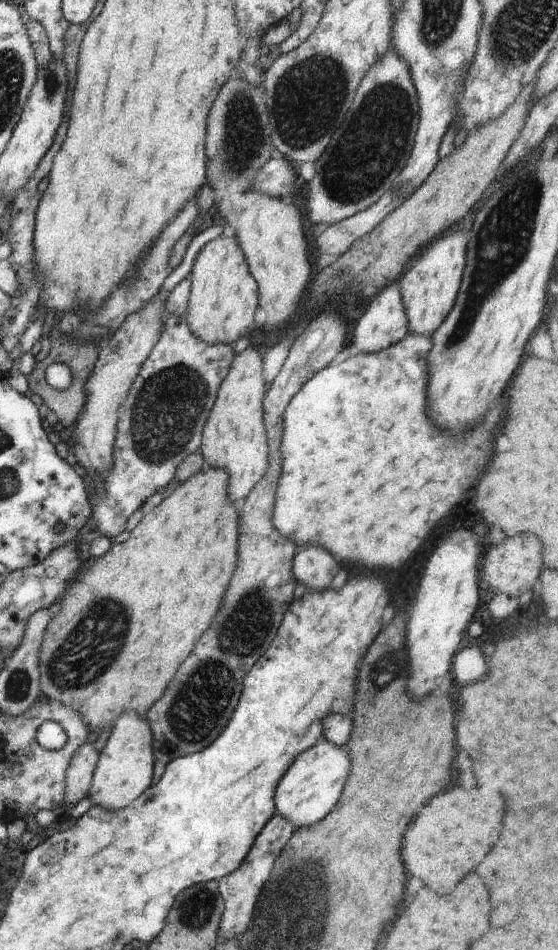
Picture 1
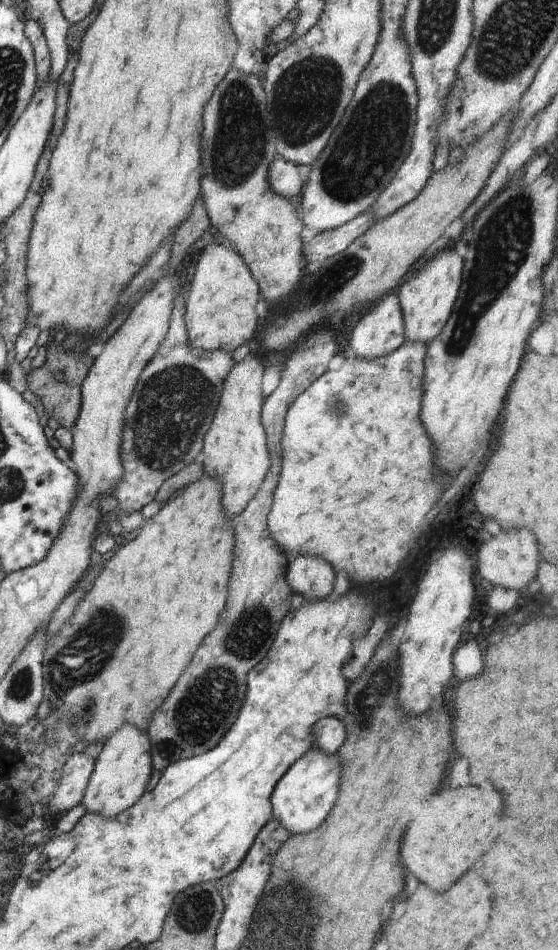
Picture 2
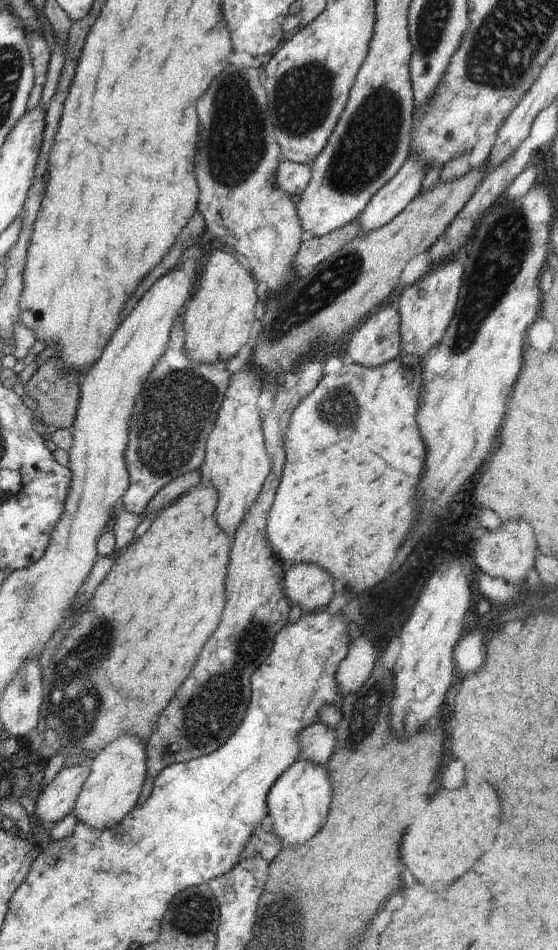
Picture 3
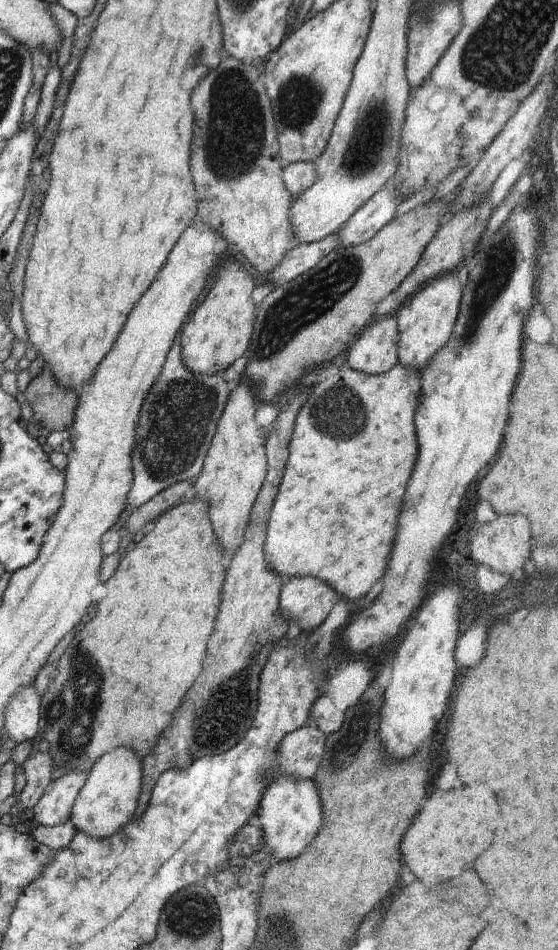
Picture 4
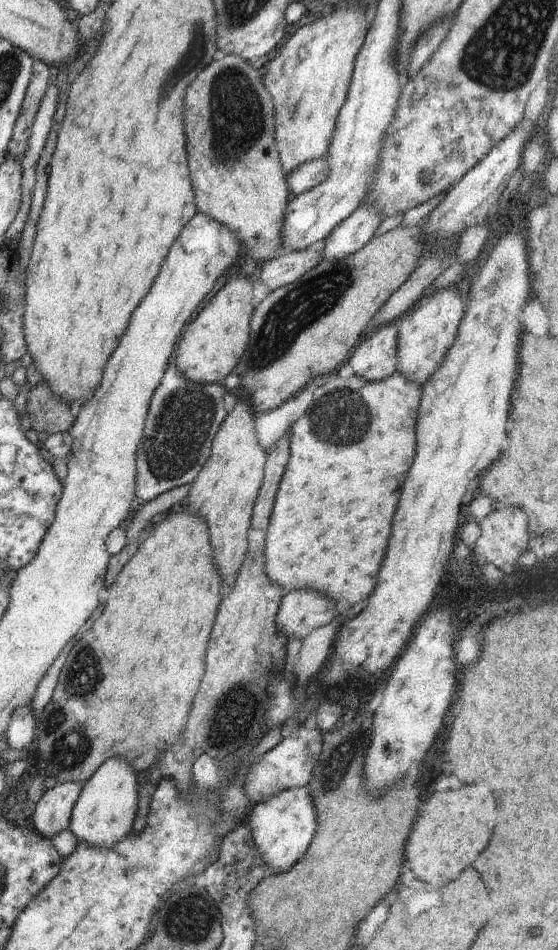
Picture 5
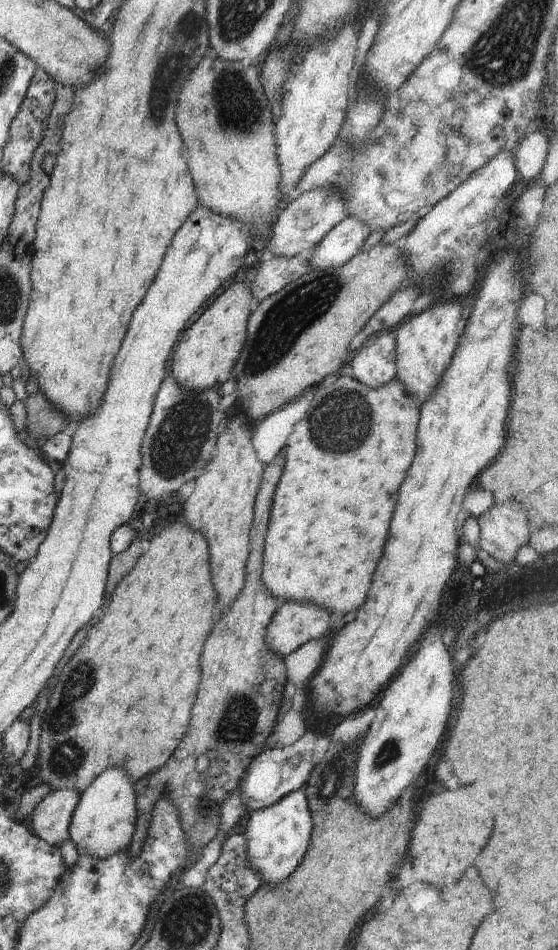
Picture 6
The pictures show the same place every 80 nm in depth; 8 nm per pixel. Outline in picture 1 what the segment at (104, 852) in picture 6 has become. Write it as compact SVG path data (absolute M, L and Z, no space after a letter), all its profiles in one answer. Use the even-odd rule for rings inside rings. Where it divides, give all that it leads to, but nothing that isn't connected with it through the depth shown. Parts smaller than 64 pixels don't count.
M123 714L110 731L110 737L99 754L88 797L92 806L118 810L132 804L153 782L153 738L148 719Z

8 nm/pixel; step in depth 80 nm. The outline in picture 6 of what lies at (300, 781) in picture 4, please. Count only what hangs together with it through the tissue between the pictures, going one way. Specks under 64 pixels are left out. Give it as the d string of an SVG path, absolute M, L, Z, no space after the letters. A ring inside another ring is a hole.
M305 790L290 792L269 808L254 810L246 822L248 860L260 874L262 883L280 884L301 864L311 844L313 821Z

